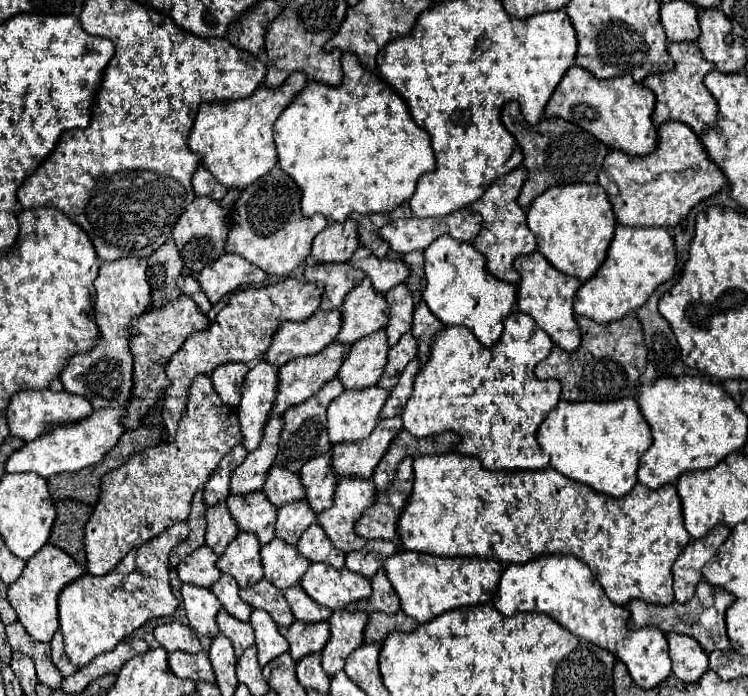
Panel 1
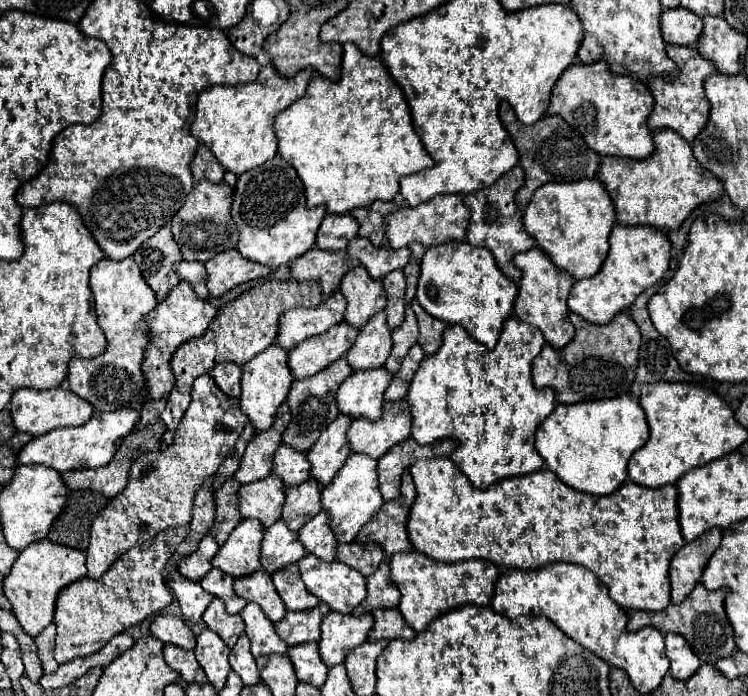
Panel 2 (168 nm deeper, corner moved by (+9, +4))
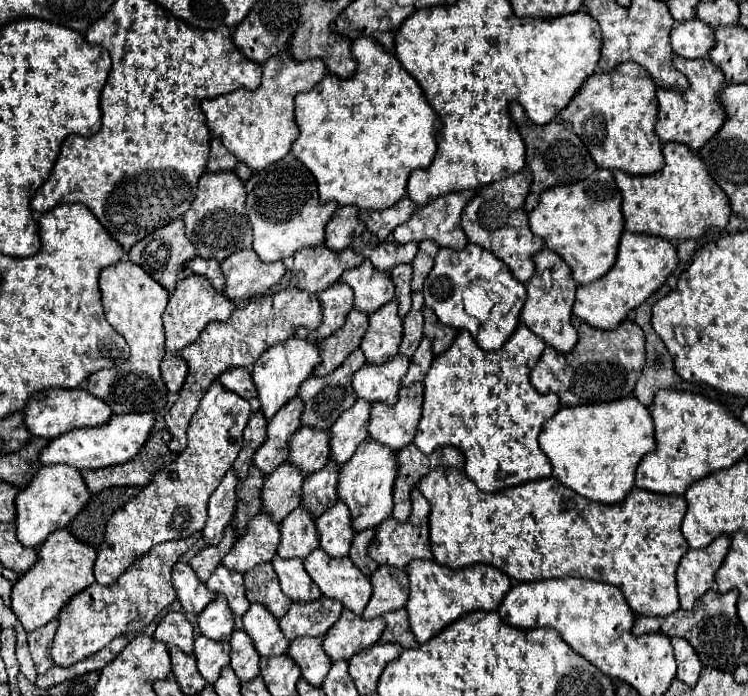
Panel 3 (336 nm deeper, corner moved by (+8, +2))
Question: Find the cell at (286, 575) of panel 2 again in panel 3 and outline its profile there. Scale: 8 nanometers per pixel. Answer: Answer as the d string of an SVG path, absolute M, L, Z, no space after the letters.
M273 557L275 573L281 581L281 591L295 603L311 603L321 597L319 587L313 583L313 579L303 569L301 559L281 559Z

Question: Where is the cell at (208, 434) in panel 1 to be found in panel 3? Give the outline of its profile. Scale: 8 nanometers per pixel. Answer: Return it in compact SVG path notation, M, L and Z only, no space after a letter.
M219 381L209 385L187 427L187 447L177 459L159 469L149 485L111 515L105 525L105 539L97 549L95 579L111 585L133 561L153 545L169 539L185 539L199 533L207 519L207 497L231 469L241 445L243 429L249 421L251 405L247 399L227 391Z

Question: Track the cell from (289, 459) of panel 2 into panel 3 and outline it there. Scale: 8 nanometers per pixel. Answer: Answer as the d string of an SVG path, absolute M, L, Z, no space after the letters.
M297 429L289 441L289 459L293 467L297 467L305 477L323 469L329 463L327 449L327 433L319 433L317 429Z

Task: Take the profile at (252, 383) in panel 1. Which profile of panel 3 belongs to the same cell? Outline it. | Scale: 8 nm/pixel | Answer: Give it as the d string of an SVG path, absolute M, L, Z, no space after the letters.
M291 337L279 345L273 345L271 349L267 349L267 353L261 353L257 357L257 361L253 363L253 383L257 389L257 401L259 401L259 409L265 415L267 421L271 421L275 417L275 413L297 395L299 385L311 375L311 371L319 365L319 349L315 343L309 343L305 339L297 339Z

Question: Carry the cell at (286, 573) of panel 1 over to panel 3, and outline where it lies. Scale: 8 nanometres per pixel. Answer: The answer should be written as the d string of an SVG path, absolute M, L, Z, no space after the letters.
M297 507L279 523L279 531L281 543L277 547L277 557L281 559L305 559L313 549L319 547L313 519L301 507Z

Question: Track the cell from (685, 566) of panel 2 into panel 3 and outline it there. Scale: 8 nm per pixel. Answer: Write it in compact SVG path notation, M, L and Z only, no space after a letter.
M719 535L711 545L703 549L689 549L677 569L677 591L683 609L691 609L693 603L713 587L715 571L727 555L731 539Z

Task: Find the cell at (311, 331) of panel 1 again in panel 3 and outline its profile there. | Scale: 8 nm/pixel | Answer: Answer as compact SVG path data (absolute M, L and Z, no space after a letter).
M335 283L331 287L327 287L325 291L319 293L321 299L321 307L323 307L323 321L315 331L305 331L305 329L297 329L297 337L303 337L311 343L317 343L325 337L329 337L333 331L337 331L343 323L347 313L353 309L353 293L349 289L349 285L343 283Z

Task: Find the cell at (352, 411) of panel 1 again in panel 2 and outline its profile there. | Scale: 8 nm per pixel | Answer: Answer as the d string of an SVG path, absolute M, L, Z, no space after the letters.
M386 367L380 369L366 369L354 371L338 389L336 401L338 409L344 415L354 419L366 417L370 421L380 419L382 405L384 405L384 391L392 381L392 373Z

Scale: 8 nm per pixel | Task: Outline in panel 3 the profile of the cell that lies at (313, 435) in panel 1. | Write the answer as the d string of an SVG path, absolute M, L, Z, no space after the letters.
M357 349L333 373L325 375L325 377L309 377L307 381L303 381L301 387L299 387L299 399L303 401L301 425L311 427L311 429L329 429L339 419L339 415L355 403L355 395L351 393L351 377L363 365L365 365L365 357Z

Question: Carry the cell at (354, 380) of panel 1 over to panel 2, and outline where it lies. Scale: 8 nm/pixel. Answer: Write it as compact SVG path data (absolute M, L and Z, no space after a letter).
M378 311L358 333L356 343L346 353L352 369L382 367L392 349L392 331L386 327L386 311Z

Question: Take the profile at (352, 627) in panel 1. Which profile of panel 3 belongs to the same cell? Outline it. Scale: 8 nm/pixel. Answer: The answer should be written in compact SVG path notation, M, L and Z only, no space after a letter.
M343 609L339 621L327 631L323 639L323 649L331 657L331 661L349 661L355 653L375 645L383 629L385 621L381 617L365 621L349 609Z

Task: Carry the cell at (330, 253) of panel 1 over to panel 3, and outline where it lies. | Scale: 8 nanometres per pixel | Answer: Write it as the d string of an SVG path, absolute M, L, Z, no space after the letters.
M339 207L325 227L325 247L329 247L331 251L341 251L349 247L351 241L359 237L359 233L363 231L365 231L365 225L363 221L359 221L357 209Z

